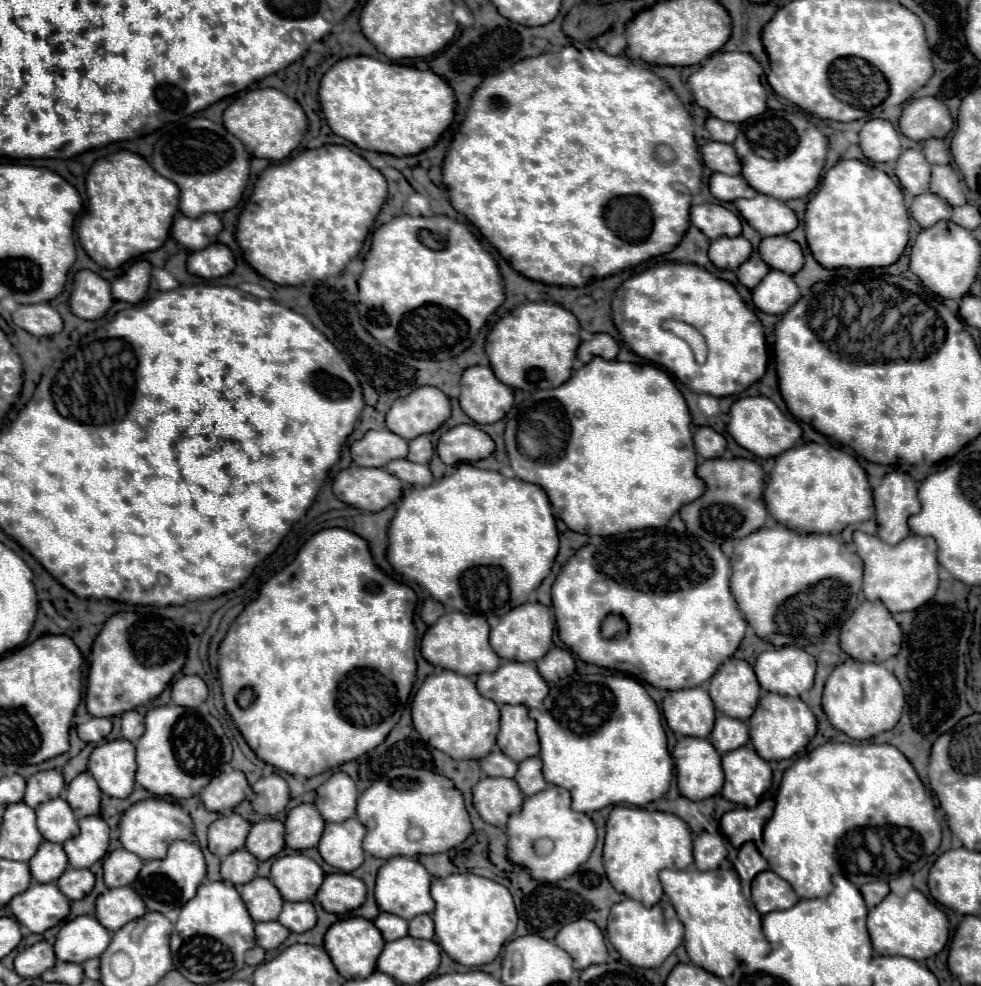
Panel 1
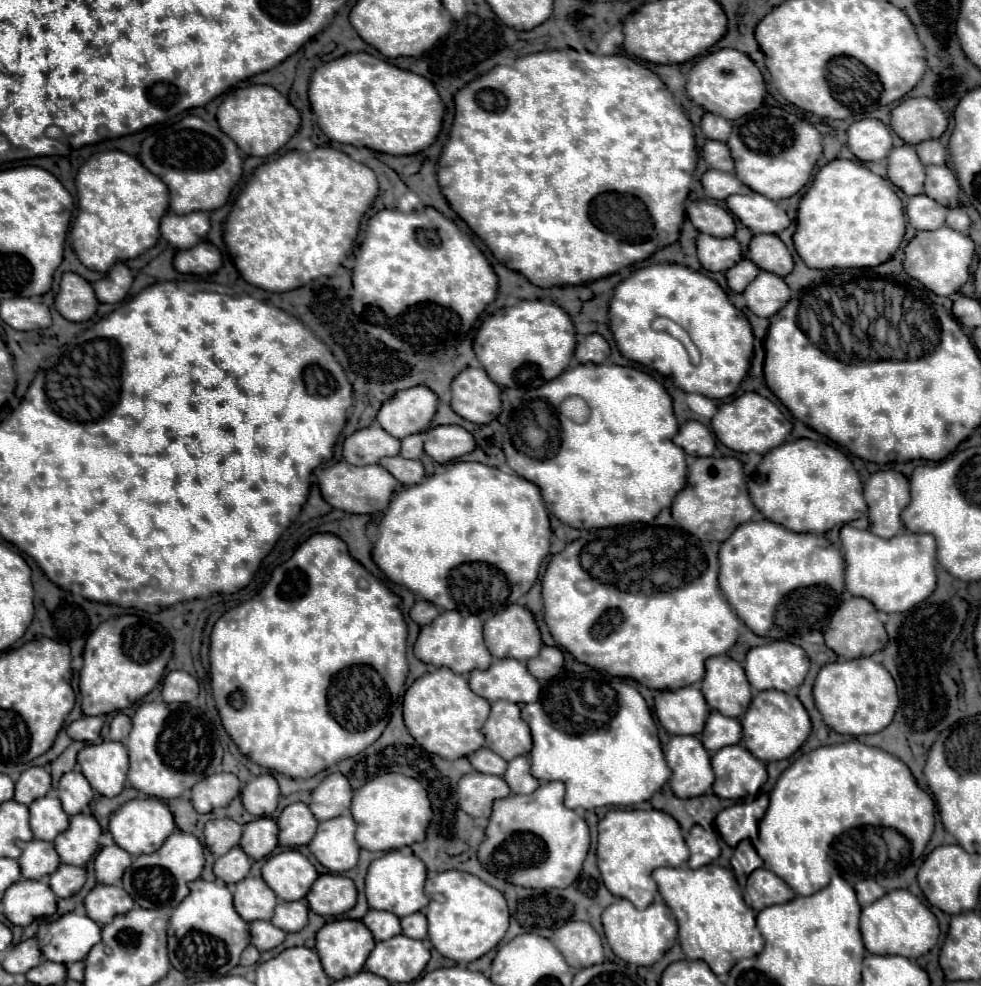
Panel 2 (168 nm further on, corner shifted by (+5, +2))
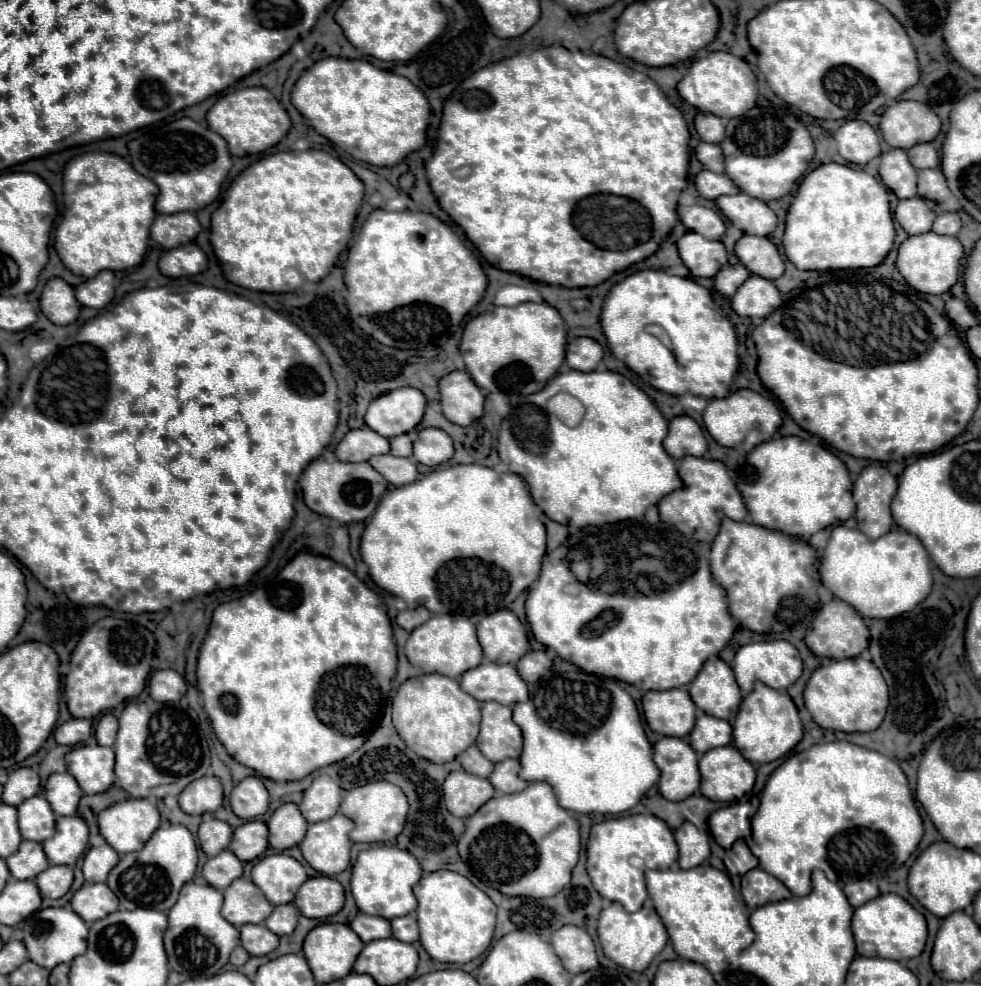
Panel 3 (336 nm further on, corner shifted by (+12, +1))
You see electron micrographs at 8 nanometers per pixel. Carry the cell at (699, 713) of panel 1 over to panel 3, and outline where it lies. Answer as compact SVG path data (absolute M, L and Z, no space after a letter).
M650 690L642 698L642 710L648 726L660 736L684 738L694 728L696 706L686 690Z

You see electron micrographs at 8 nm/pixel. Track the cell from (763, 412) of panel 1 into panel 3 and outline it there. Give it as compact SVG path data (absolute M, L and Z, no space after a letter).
M748 388L736 390L726 398L712 398L702 416L704 416L706 430L712 434L712 438L718 444L736 448L736 450L744 450L744 452L750 452L754 446L770 440L772 434L782 424L780 408L776 406L776 402L754 390L748 390Z

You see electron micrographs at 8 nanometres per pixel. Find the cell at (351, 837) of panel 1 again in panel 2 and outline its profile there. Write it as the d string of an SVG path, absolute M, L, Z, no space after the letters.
M351 815L321 821L309 843L311 853L331 873L343 873L357 865L359 845L355 841L355 821Z

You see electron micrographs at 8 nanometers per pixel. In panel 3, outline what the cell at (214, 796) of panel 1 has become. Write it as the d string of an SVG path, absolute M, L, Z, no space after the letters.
M202 776L182 790L178 802L180 800L186 814L200 816L204 812L216 812L222 806L222 784L216 776Z

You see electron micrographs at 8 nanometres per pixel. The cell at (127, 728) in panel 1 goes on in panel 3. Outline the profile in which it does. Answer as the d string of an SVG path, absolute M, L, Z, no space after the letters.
M104 714L96 726L96 740L100 746L112 746L118 732L118 720L114 714Z

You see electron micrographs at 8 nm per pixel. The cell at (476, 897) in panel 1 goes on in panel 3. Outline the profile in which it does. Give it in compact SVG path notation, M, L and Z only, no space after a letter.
M452 870L424 874L414 886L414 896L418 900L416 918L420 926L420 942L434 960L466 964L486 952L494 934L496 906L468 878Z

